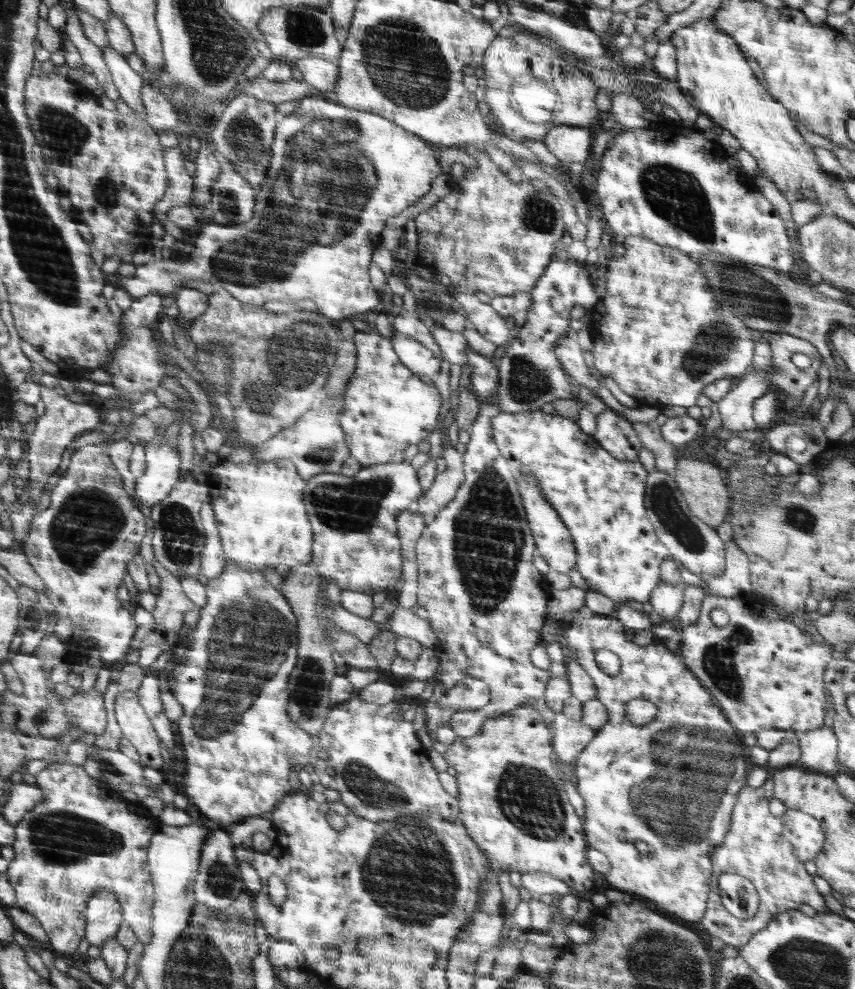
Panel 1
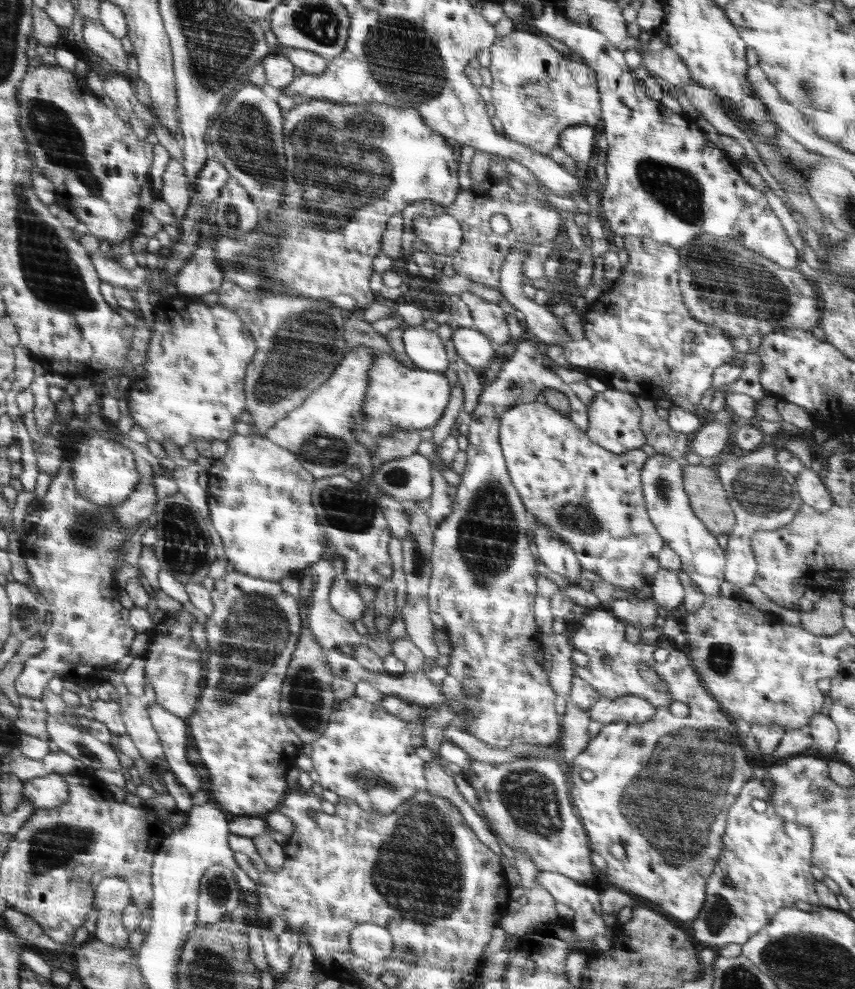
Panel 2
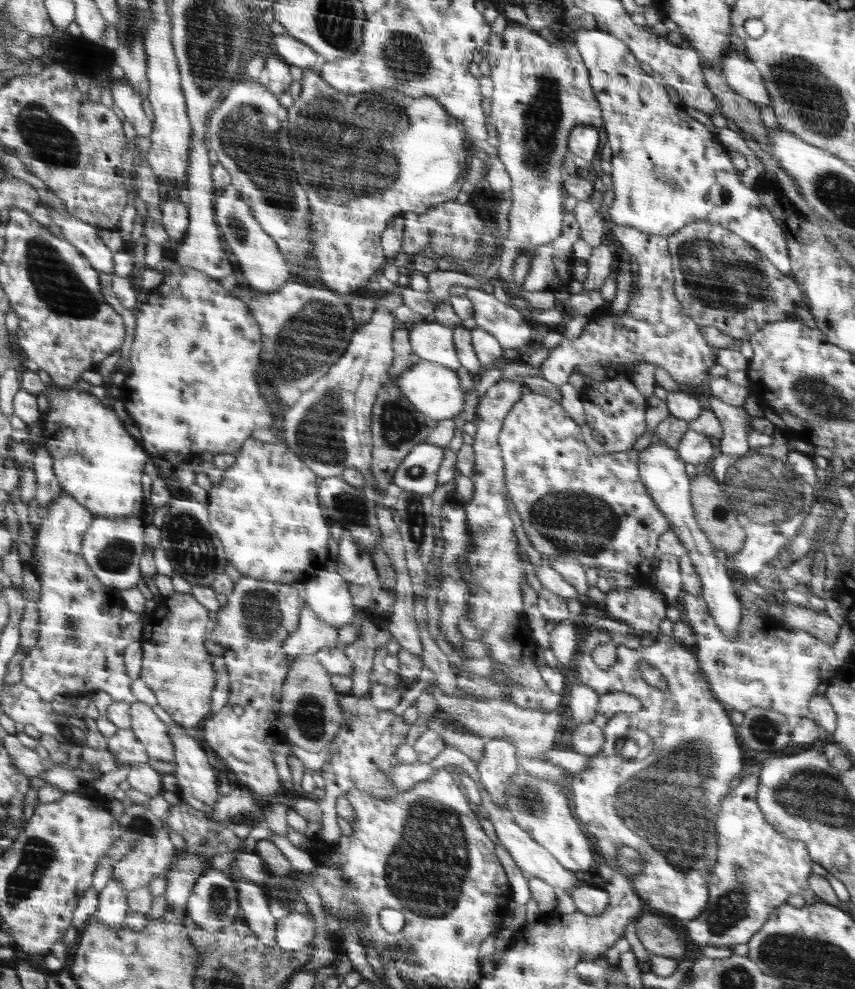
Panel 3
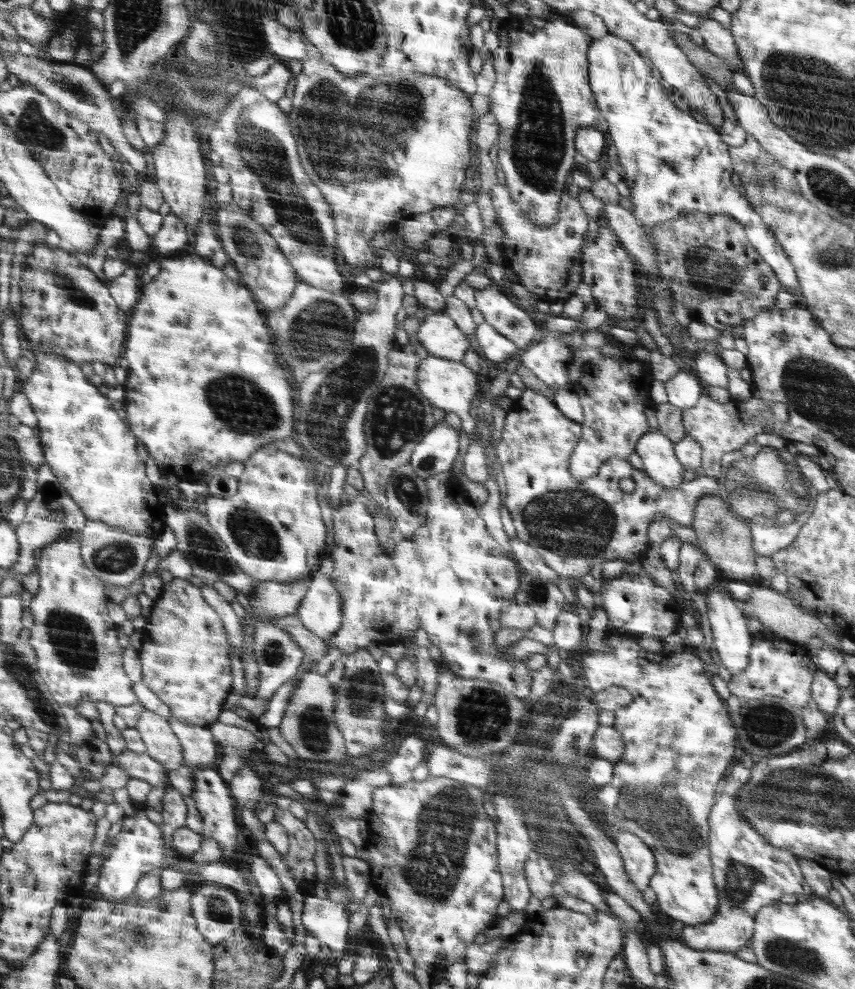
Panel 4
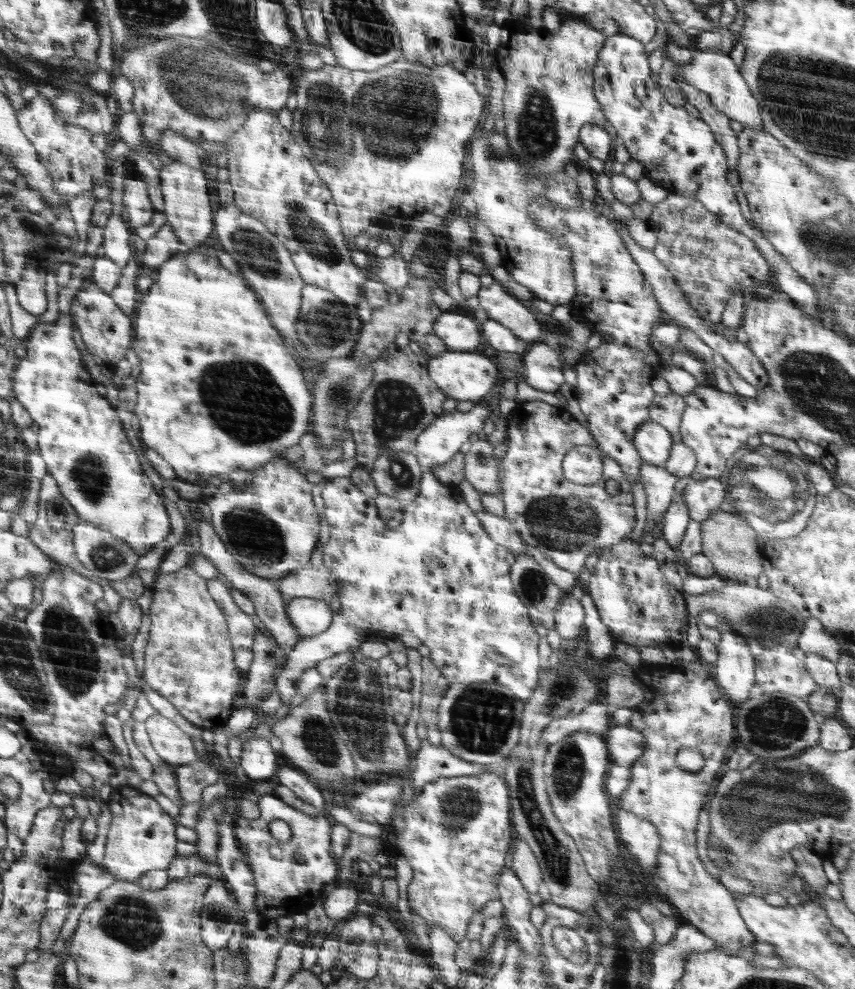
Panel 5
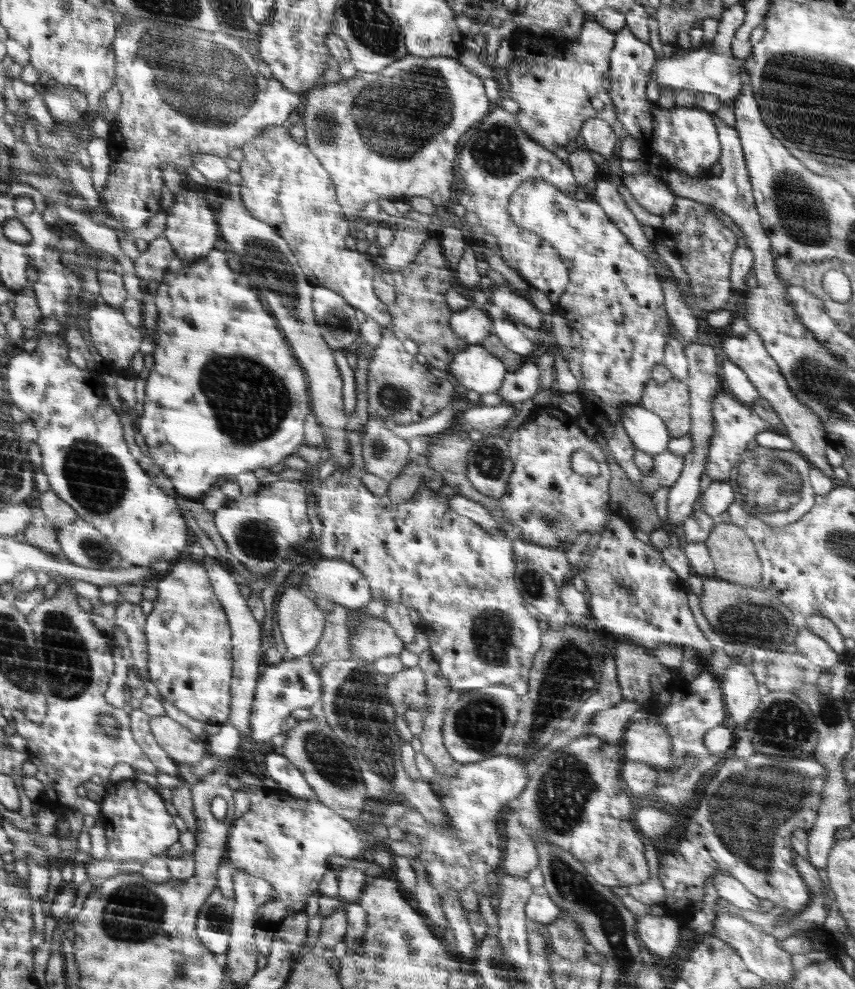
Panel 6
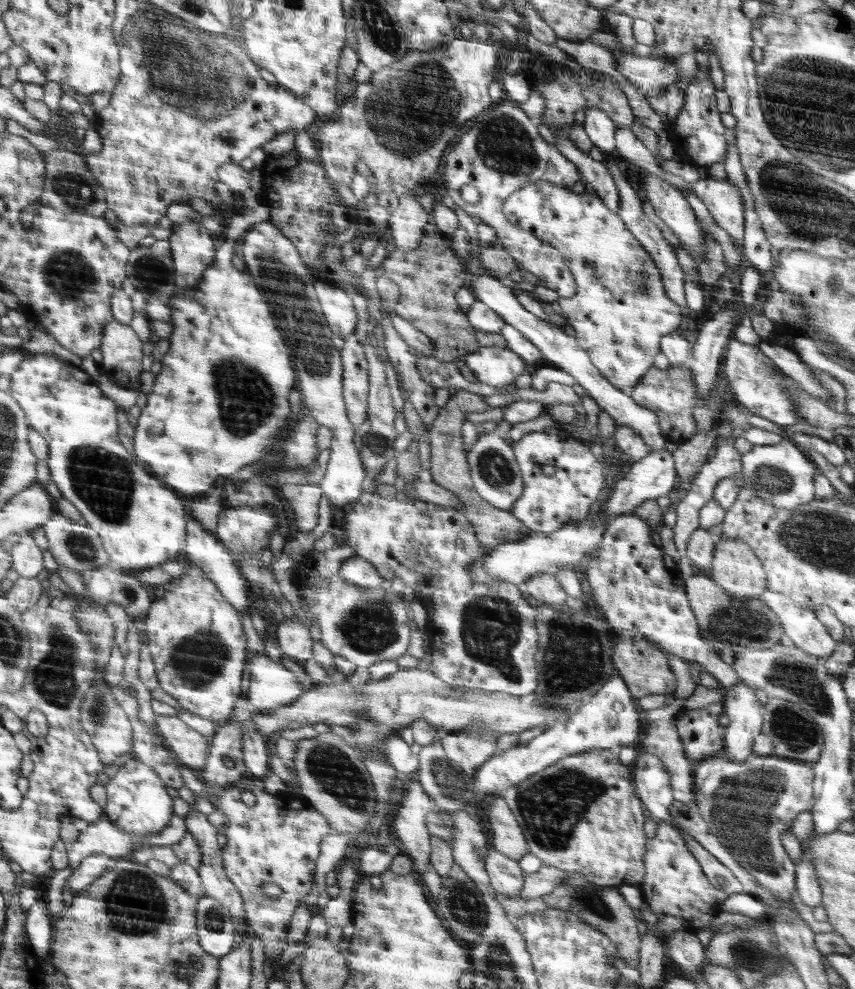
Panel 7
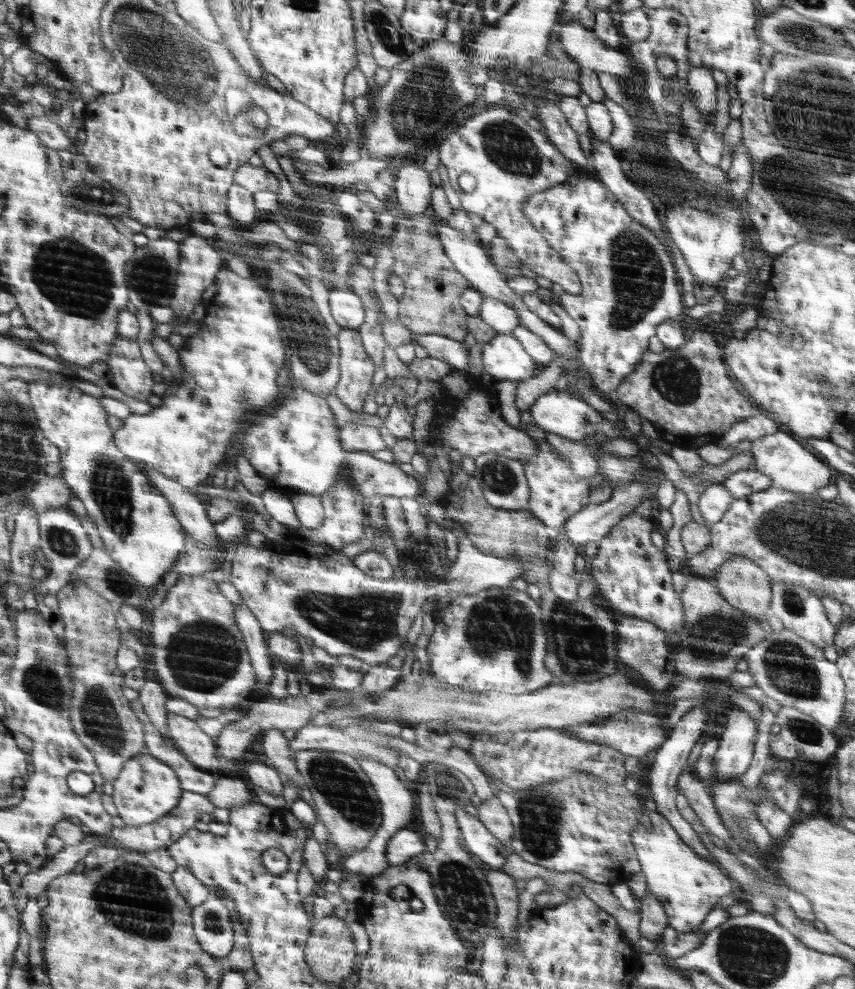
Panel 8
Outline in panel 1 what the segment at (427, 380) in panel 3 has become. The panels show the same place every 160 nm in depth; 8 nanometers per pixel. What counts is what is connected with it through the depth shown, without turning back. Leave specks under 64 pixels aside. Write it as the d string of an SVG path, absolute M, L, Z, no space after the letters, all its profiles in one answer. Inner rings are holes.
M370 328L366 332L355 332L353 336L357 350L357 366L345 389L345 412L341 414L344 428L344 443L350 449L350 456L360 462L362 467L384 465L388 462L404 462L404 450L428 439L436 428L440 414L440 393L435 384L426 384L423 377L414 375L393 349L393 343L385 335Z

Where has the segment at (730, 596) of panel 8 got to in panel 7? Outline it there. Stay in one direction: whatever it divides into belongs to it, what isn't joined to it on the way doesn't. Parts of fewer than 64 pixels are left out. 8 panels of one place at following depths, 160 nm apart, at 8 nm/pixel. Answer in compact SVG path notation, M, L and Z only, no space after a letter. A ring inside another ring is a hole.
M720 540L711 562L712 578L731 597L760 597L767 589L765 568L754 552L739 540Z

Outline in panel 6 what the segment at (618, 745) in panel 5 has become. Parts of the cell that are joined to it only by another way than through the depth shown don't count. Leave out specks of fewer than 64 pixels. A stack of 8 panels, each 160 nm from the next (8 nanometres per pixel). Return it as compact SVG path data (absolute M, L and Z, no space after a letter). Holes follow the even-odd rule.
M653 717L631 722L624 731L620 746L624 761L639 760L671 774L680 761L671 755L668 733L663 724Z

